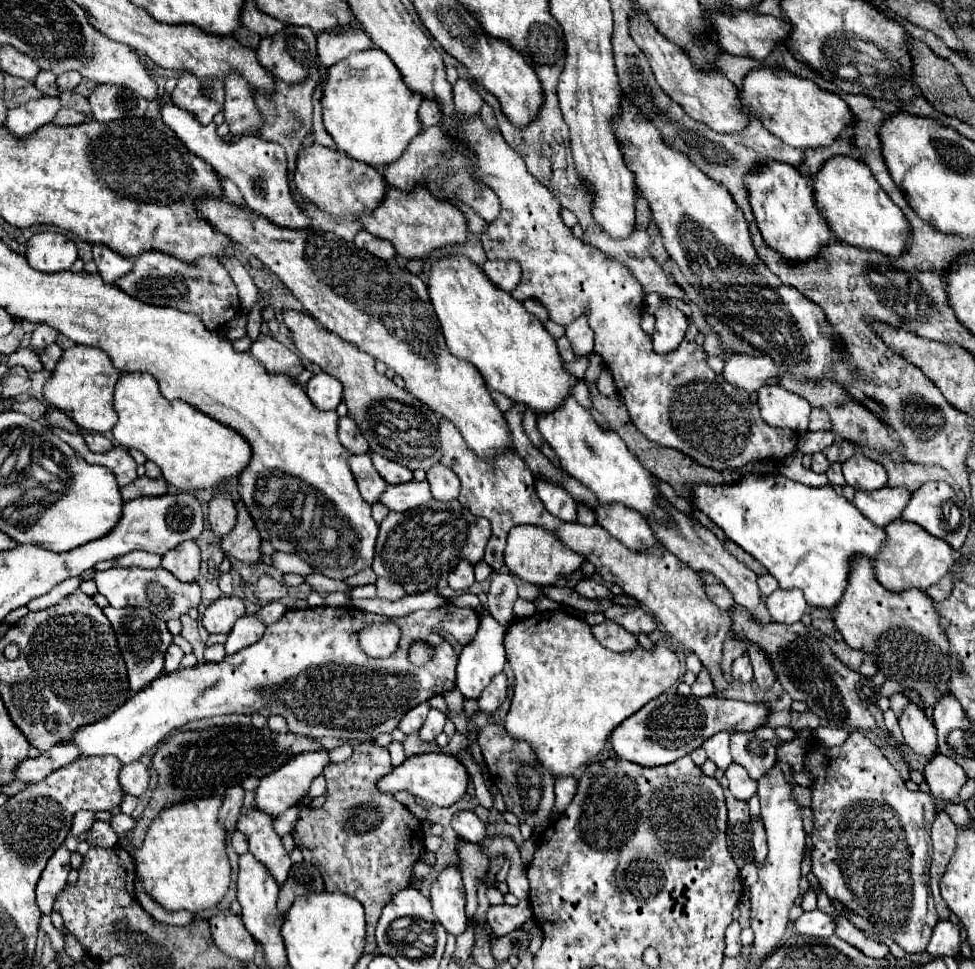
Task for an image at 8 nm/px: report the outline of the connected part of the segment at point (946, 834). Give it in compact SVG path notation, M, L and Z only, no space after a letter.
M938 811L934 825L932 825L934 855L932 855L932 865L930 865L930 891L932 891L940 919L950 919L950 909L948 909L946 901L940 897L938 883L946 871L948 861L956 853L956 839L958 839L958 825L950 819L950 815L946 811Z

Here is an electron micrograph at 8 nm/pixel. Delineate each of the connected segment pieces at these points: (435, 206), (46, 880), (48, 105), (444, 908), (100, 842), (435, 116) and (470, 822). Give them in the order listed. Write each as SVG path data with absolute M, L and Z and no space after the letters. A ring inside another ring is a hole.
M388 189L386 199L374 209L374 213L358 217L358 221L372 235L392 241L398 255L406 259L426 259L436 249L462 245L468 241L466 215L454 205L434 201L434 197L426 193L426 189L418 189L418 193L410 193L410 197L406 197L406 193L394 193L394 189Z
M60 845L50 857L46 869L42 871L42 877L36 885L36 903L44 915L52 913L52 903L56 895L64 889L66 877L70 871L70 851L66 845Z
M42 97L38 101L30 101L22 107L8 111L8 119L4 127L18 139L26 139L42 125L48 125L58 109L60 109L60 101L56 97Z
M446 865L438 879L432 883L430 901L434 905L436 919L448 933L460 935L466 929L468 917L464 913L464 885L456 865Z
M96 821L92 825L92 829L88 831L88 837L86 841L92 845L92 847L116 847L118 843L118 837L114 833L114 829L110 827L110 823L106 821Z
M424 99L420 109L418 109L418 117L420 117L424 127L436 125L442 119L442 105L438 101L434 101L434 99Z
M462 809L462 811L456 811L454 817L452 817L452 823L450 823L456 831L458 837L466 839L466 841L480 841L482 837L486 837L486 827L484 823L476 817L474 811L468 811L468 809Z

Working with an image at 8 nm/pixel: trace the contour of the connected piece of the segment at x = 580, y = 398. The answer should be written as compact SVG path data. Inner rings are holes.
M578 381L578 385L572 389L572 395L574 395L574 399L576 399L580 405L584 405L586 409L592 407L592 403L590 403L590 393L588 393L588 385L586 385L585 381Z

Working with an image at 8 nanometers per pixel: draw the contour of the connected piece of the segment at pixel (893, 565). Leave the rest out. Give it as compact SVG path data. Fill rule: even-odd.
M896 519L886 525L888 545L882 549L882 557L874 561L874 569L878 573L878 581L892 593L902 593L908 589L928 589L938 585L938 581L950 573L952 565L956 563L956 551L944 539L936 539L934 535L926 533L918 525L910 525L908 521Z

